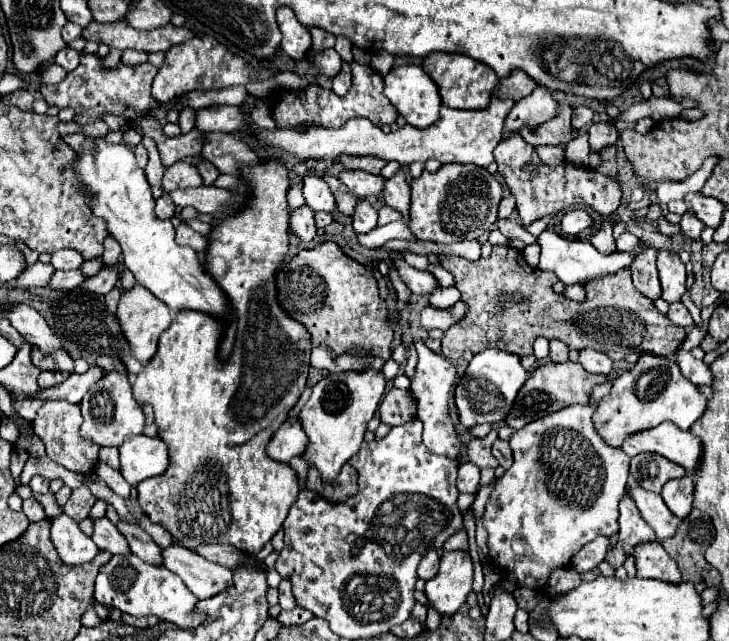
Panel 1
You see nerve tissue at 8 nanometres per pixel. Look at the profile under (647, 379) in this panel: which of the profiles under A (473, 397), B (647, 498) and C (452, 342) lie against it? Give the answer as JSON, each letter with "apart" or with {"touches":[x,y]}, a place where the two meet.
{"A":"apart","B":"apart","C":{"touches":[659,355]}}

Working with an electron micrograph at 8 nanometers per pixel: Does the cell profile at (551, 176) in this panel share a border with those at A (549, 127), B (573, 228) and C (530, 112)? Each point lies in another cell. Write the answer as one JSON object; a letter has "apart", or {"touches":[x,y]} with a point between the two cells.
{"A":{"touches":[525,141]},"B":{"touches":[578,206]},"C":{"touches":[510,133]}}

